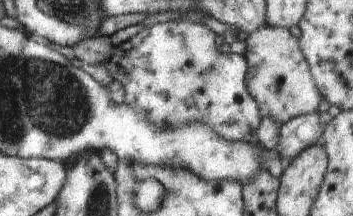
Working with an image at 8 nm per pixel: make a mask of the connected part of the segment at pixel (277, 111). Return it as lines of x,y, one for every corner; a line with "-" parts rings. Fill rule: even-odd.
261,26
259,30
249,34
246,43
247,51
244,56
248,67
247,91
257,100
262,118
273,118
283,125
297,116
318,112
323,96
315,86
299,40
289,29

